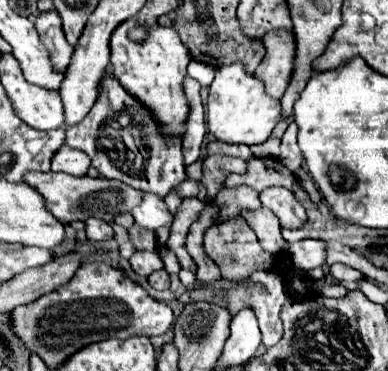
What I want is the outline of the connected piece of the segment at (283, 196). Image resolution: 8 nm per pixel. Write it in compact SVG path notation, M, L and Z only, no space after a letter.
M278 186L260 192L260 202L280 218L282 228L302 228L306 222L306 212L302 204L296 202L292 192L286 188Z

